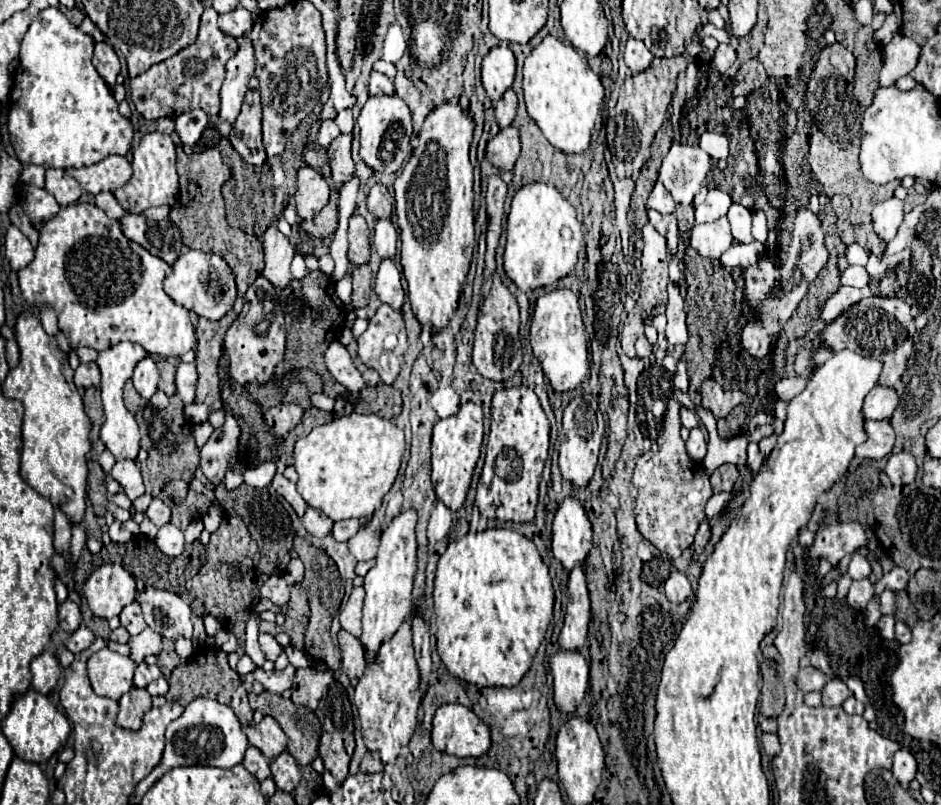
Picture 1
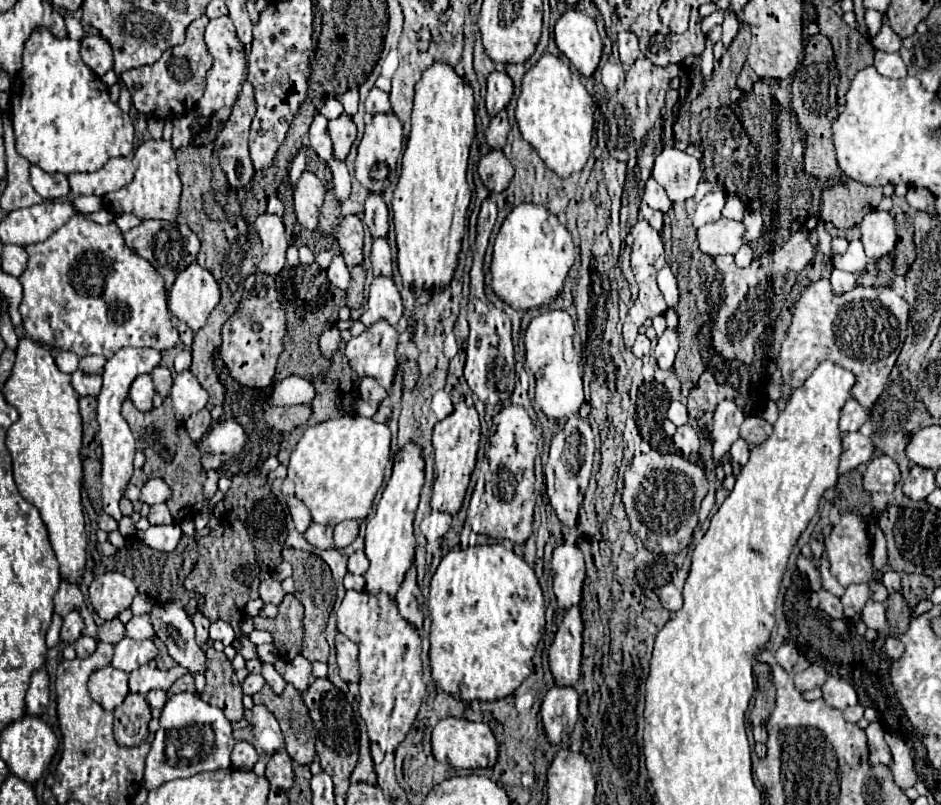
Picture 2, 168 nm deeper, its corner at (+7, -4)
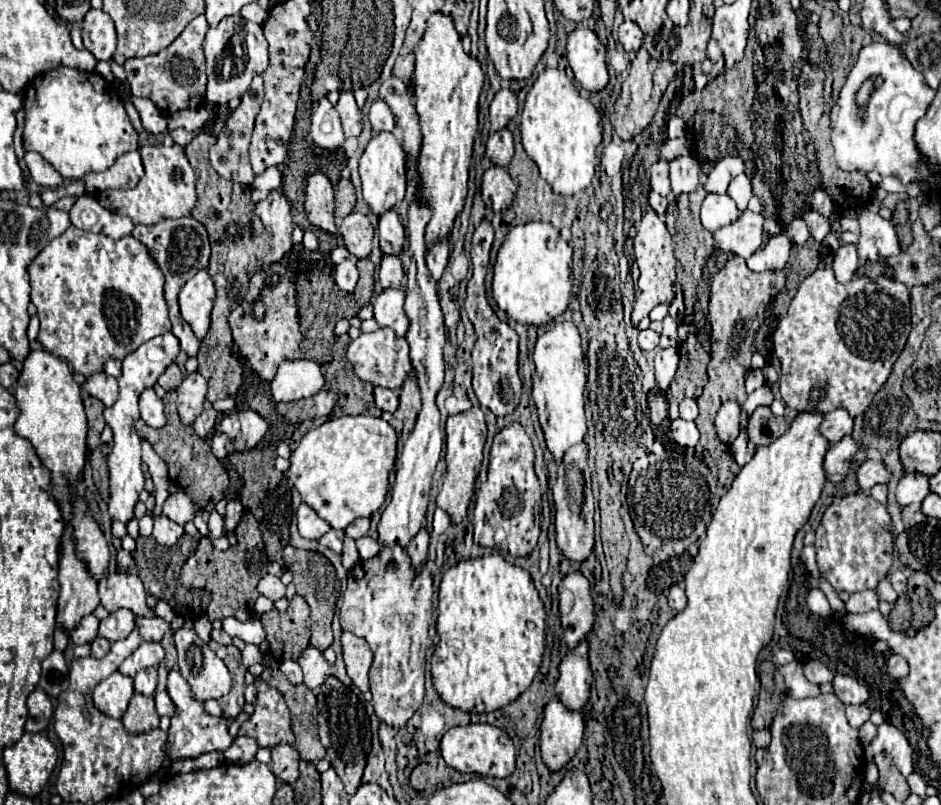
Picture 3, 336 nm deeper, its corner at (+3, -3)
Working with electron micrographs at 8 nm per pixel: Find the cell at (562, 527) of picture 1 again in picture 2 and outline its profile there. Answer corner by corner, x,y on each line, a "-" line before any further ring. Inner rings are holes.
560,543
552,555
552,573
554,573
554,593
558,607
568,611
578,605
582,599
582,585
586,577
584,559
580,549
574,543

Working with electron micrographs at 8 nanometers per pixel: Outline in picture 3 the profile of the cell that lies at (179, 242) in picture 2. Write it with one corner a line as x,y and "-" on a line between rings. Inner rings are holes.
192,216
186,218
178,218
178,220
160,220
158,224
152,226
142,226
138,224
132,230
132,236
136,240
140,240
148,250
152,260
160,266
160,270
166,276
166,302
168,302
168,310
170,310
170,322
172,322
172,334
180,340
180,348
188,354
188,356
196,356
198,352
198,338
194,336
192,328
182,320
180,310
178,310
178,292
180,288
202,268
208,266
208,258
210,258
210,244
208,244
208,232
206,228
196,222
-
196,234
196,236
192,236

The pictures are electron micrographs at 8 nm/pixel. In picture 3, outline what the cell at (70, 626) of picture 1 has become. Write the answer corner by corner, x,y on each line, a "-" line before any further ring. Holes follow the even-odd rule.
88,614
80,620
80,624
70,632
70,640
74,644
86,644
86,642
92,642
98,634
98,618
94,614

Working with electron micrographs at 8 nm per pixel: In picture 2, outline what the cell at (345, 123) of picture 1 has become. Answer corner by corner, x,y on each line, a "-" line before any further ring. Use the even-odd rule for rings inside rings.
336,97
328,99
328,101
324,103
324,107
320,109
320,113
322,113
324,117
328,117
328,119
336,119
342,111
344,111
344,109
342,109
342,103
340,103

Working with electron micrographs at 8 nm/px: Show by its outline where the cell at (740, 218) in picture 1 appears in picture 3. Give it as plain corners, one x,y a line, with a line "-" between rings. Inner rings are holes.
740,174
740,176
736,176
736,178
730,182
730,186
728,186
728,196
736,202
736,206
740,208
740,212
746,210
748,200
752,198
752,184
750,184
750,180
748,180
746,174

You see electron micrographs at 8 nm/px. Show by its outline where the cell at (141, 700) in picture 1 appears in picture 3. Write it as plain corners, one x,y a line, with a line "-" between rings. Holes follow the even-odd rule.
134,694
128,710
122,716
122,724
128,734
144,734
156,728
160,722
160,716
154,708
154,698
144,694

